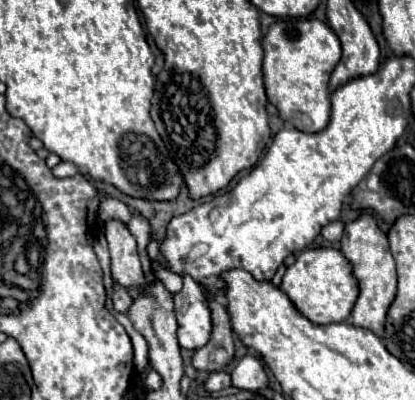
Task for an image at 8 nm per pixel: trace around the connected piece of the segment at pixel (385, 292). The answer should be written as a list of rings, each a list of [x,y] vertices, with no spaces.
[[[362,212],[356,220],[348,222],[342,234],[342,252],[354,264],[354,276],[360,282],[360,296],[352,310],[352,324],[372,330],[376,336],[384,334],[384,322],[388,306],[396,296],[396,264],[388,246],[388,236],[378,226],[378,220]]]

